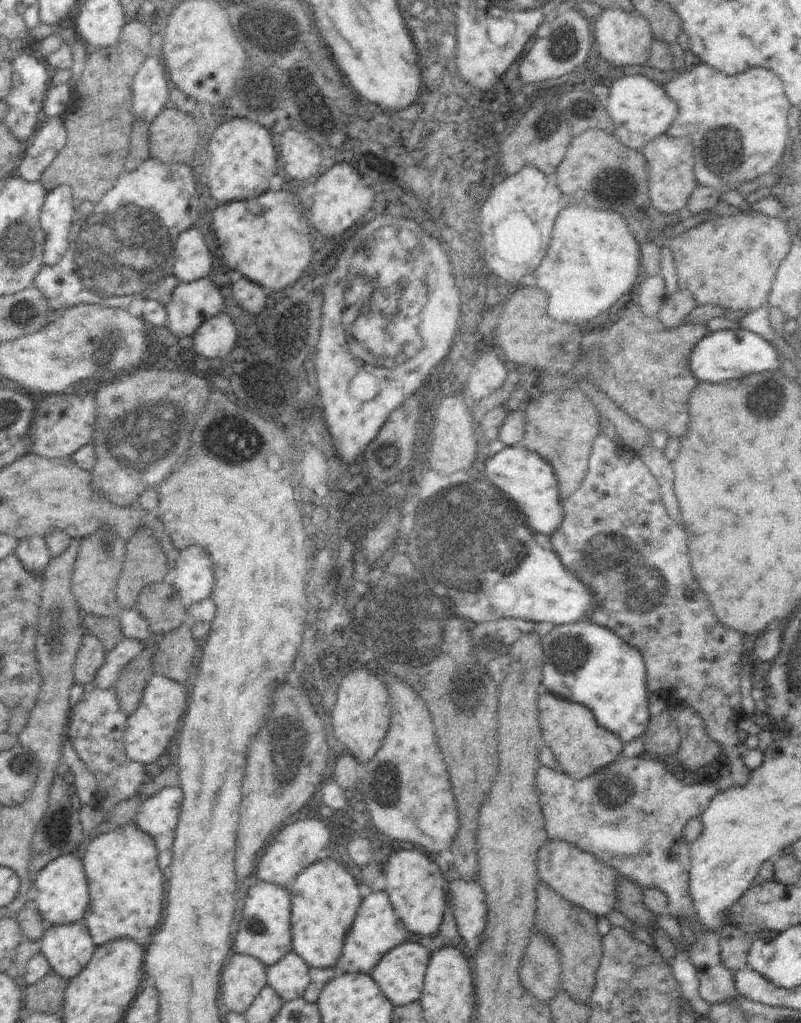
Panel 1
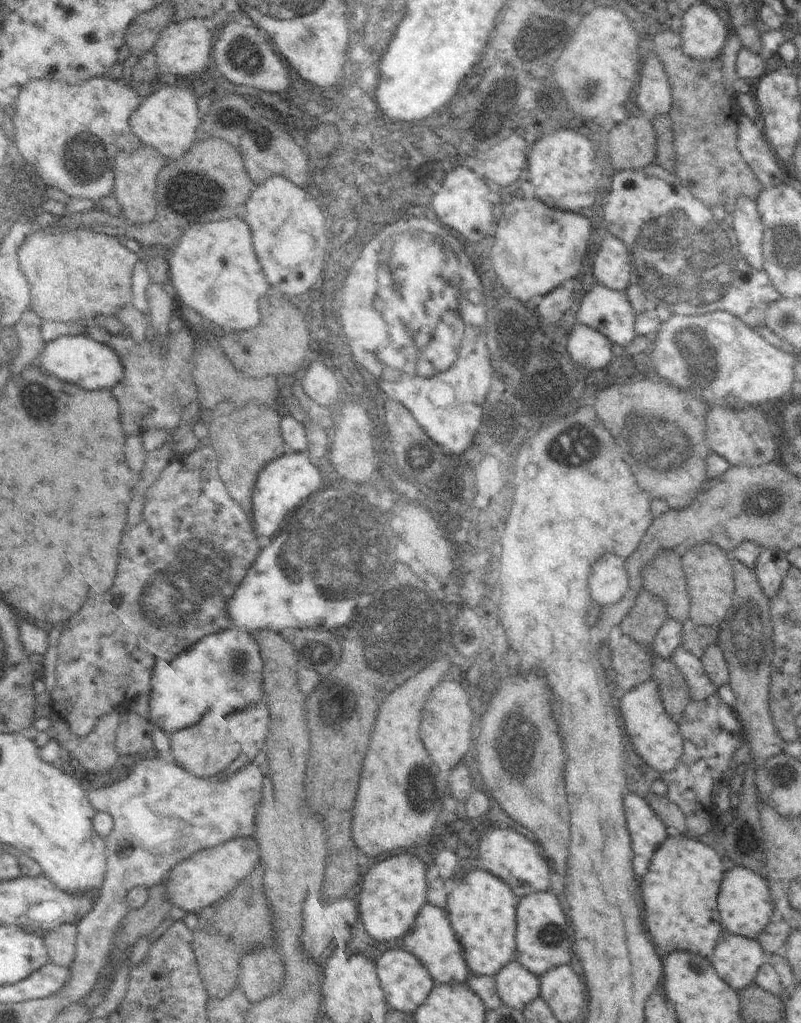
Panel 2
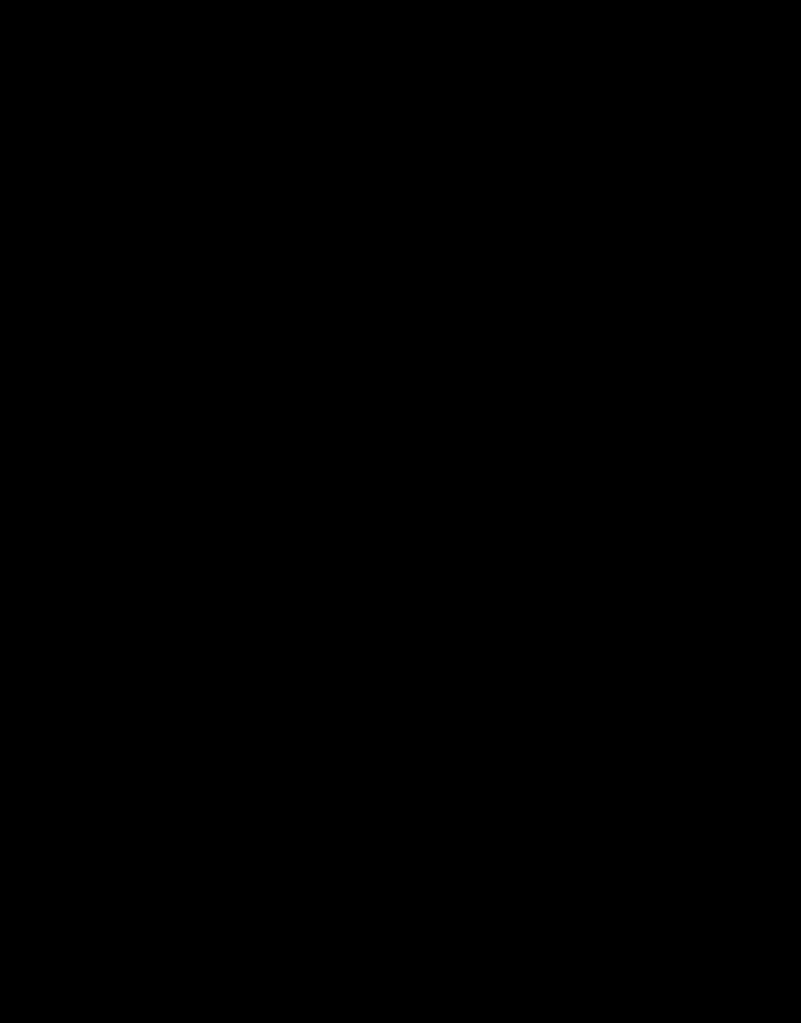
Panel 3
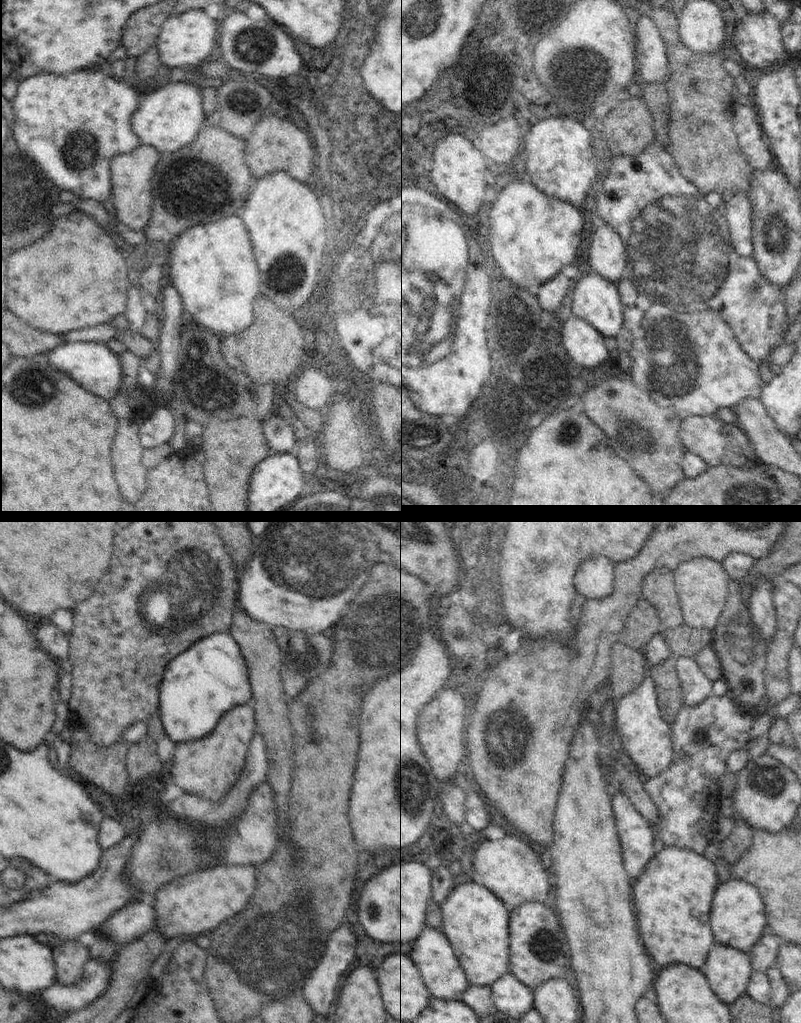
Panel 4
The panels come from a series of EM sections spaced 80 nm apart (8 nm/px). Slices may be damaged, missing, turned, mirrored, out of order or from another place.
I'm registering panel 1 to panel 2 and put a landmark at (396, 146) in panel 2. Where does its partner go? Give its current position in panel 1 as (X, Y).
(409, 139)

